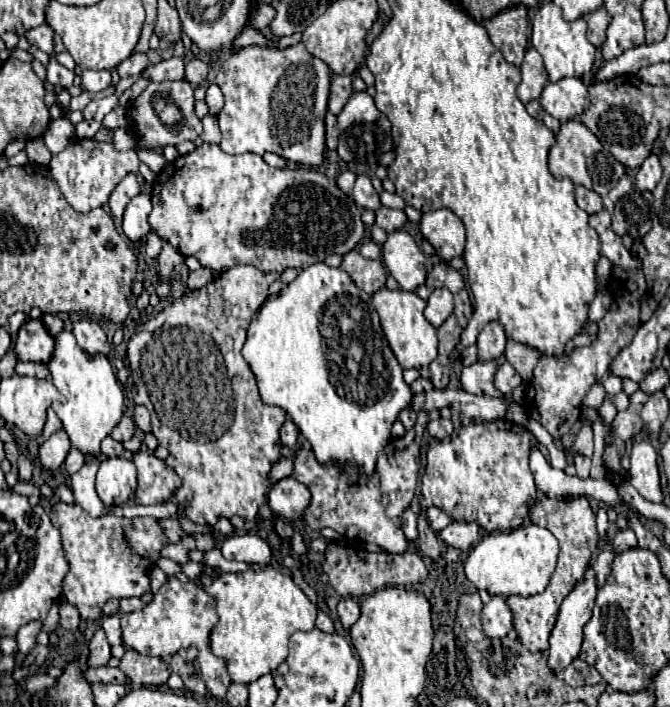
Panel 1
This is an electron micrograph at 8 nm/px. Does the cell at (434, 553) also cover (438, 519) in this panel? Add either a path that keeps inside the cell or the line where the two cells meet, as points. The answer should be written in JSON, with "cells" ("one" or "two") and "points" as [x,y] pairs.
{"cells":"two","points":[[425,513],[429,525],[438,534]]}

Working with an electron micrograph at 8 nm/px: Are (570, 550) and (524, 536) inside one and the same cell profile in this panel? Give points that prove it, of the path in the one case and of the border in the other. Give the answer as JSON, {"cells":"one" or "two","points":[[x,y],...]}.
{"cells":"two","points":[[506,598],[513,595],[532,597],[533,595],[543,593],[556,569],[560,551],[557,538],[546,527],[539,527],[529,522]]}

